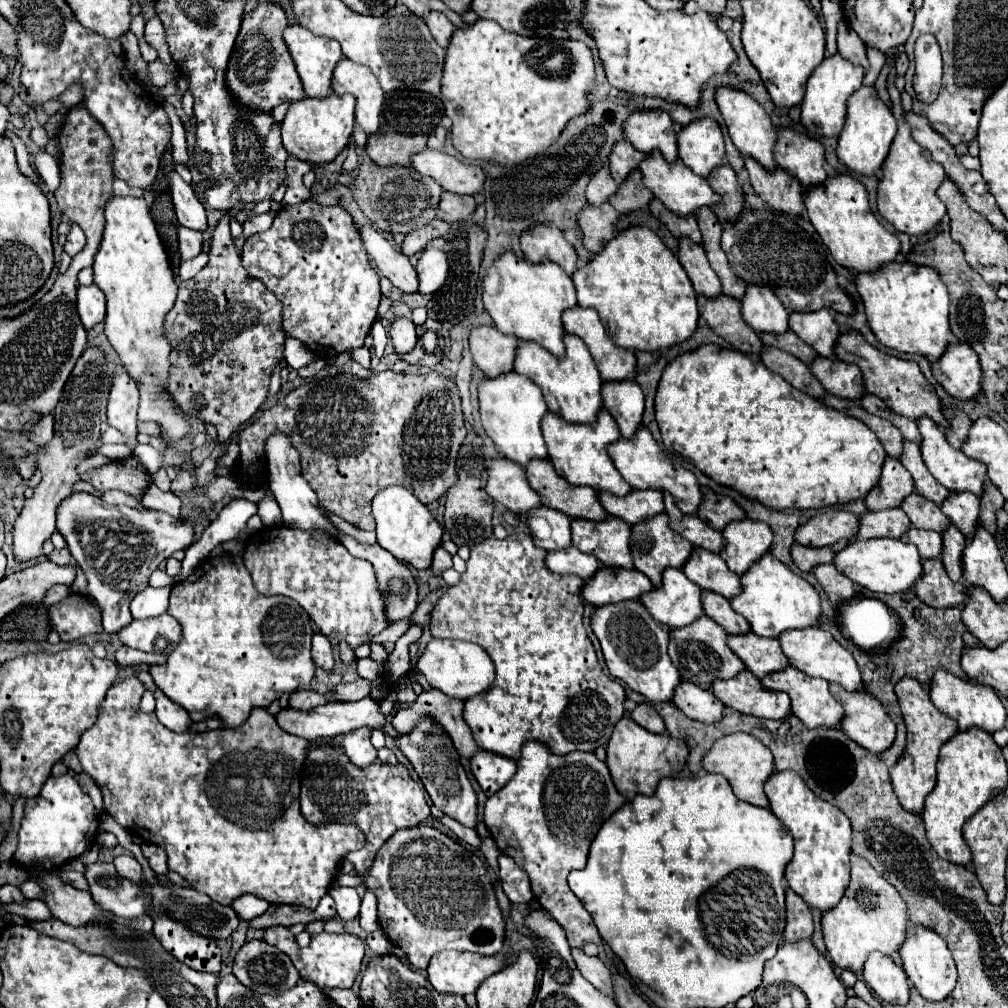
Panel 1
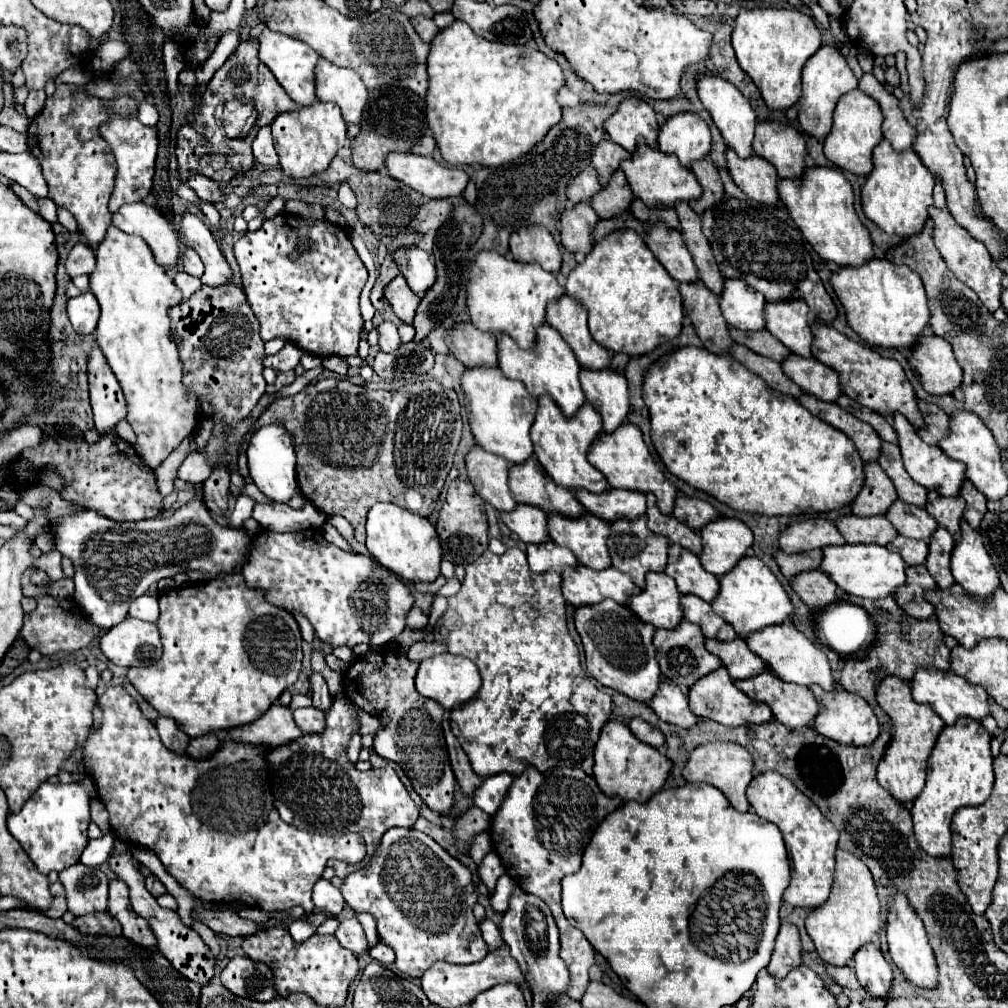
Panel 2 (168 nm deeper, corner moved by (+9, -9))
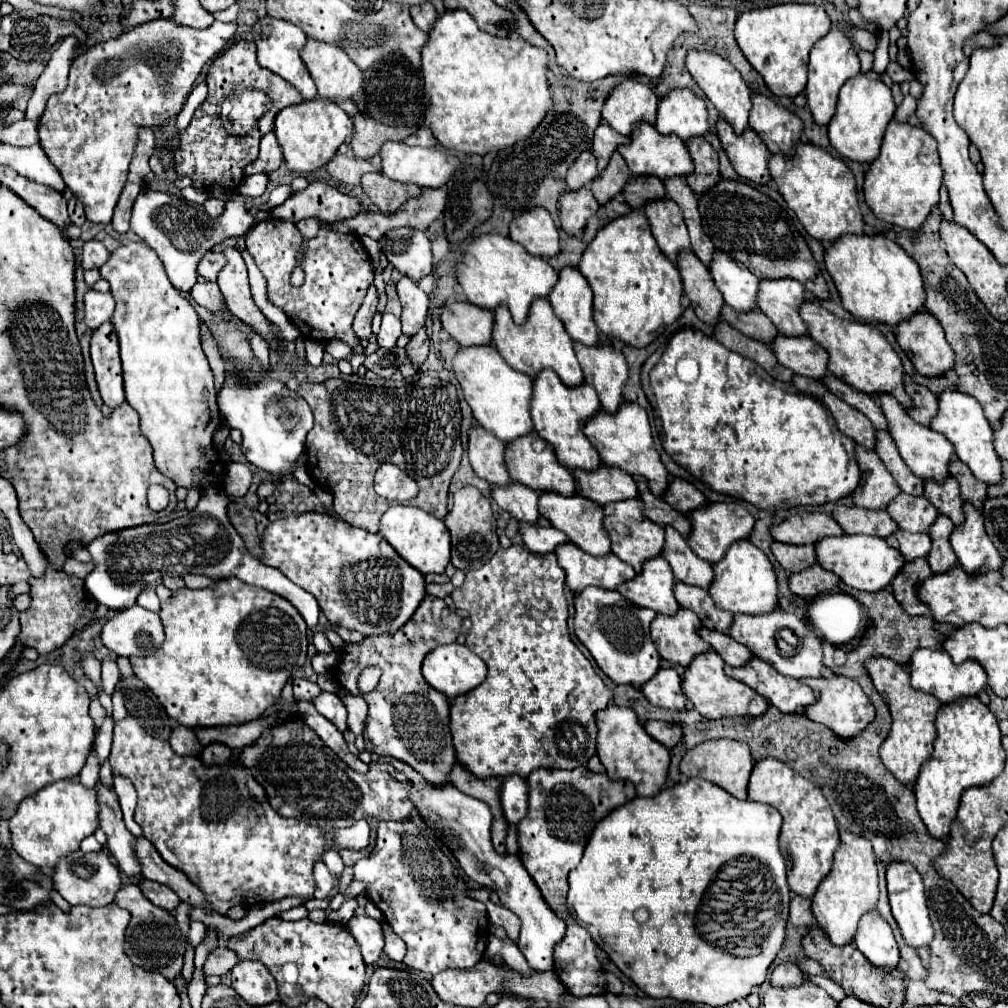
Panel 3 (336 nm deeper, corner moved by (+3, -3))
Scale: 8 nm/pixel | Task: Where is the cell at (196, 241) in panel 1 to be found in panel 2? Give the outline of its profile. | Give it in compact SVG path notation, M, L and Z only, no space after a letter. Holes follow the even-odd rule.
M187 249L181 257L183 261L183 269L189 273L189 275L195 275L195 277L201 277L203 275L203 261L201 257L193 251L193 249Z

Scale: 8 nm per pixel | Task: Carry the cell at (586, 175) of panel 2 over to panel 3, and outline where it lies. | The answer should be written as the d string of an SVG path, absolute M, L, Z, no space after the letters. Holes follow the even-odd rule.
M583 151L579 155L579 159L567 171L567 185L569 185L569 189L577 191L577 189L589 185L597 175L599 175L599 171L597 171L597 161L595 161L593 153Z

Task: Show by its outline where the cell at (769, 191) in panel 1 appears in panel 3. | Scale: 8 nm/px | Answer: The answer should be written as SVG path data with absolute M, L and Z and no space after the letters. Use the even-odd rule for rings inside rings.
M719 119L717 133L739 177L745 177L747 181L753 181L757 185L767 185L771 181L769 173L771 153L767 151L765 143L759 139L759 135L755 135L753 129L747 129L741 137L737 137L733 127L725 119Z

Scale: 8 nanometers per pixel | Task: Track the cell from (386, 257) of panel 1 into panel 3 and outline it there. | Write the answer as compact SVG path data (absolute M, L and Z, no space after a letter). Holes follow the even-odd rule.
M401 277L397 281L397 295L403 305L403 333L405 335L415 335L427 319L427 309L429 309L429 297L425 291L419 289L419 285L413 279Z

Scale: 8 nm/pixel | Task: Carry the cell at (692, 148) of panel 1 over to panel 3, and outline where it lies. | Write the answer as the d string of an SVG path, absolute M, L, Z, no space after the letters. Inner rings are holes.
M675 89L659 101L655 127L663 135L675 133L683 141L705 137L709 133L707 105L689 89Z

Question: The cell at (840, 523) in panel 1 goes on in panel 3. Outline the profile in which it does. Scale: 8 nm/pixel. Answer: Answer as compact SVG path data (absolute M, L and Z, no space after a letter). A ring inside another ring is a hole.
M801 513L791 515L783 523L771 527L771 535L775 541L791 543L791 545L807 545L817 543L829 535L843 535L843 529L837 521L825 513Z

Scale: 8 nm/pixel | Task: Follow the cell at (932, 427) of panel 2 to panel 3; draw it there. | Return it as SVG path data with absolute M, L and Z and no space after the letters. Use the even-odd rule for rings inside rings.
M907 379L905 387L907 387L907 393L911 395L911 399L913 399L913 403L915 403L915 405L913 405L913 409L909 411L911 419L913 419L913 421L917 421L919 425L929 427L929 425L931 425L931 421L935 419L937 411L939 411L937 395L933 395L927 387L913 383L911 379Z

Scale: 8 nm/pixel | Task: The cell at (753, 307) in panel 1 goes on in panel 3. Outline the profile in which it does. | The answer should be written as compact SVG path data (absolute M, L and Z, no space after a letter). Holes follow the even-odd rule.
M717 251L709 269L727 305L739 313L757 309L759 279L747 267L743 267L743 263L737 263L729 255Z

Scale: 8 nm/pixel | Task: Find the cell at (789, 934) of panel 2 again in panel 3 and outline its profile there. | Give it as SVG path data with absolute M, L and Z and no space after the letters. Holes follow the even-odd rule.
M783 961L779 963L773 973L771 973L771 983L777 987L789 987L789 985L801 985L803 981L803 971L797 967L793 961Z

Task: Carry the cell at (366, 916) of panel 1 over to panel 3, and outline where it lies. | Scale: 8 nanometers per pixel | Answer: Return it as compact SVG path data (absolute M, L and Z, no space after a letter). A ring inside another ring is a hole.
M355 915L355 917L349 919L347 929L355 937L355 941L359 943L363 961L367 965L375 963L379 959L381 951L383 951L383 931L381 931L381 925L375 919L367 917L367 915Z

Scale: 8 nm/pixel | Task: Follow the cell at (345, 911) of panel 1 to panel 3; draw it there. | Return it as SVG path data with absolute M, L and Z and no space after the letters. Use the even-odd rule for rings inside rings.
M317 863L315 865L315 883L317 883L317 889L315 889L315 899L327 899L333 891L333 885L335 885L335 875L329 873L329 869L325 867L325 863Z

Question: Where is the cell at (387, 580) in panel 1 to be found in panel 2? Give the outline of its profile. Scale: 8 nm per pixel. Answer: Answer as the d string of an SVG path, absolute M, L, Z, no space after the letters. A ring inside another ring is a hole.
M325 523L325 525L323 525L323 535L325 535L325 539L327 539L329 543L333 543L333 545L337 545L337 547L341 547L341 549L351 549L351 545L341 537L341 533L339 533L331 523Z

